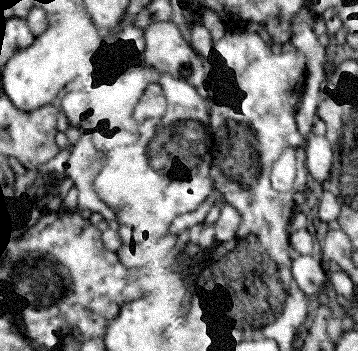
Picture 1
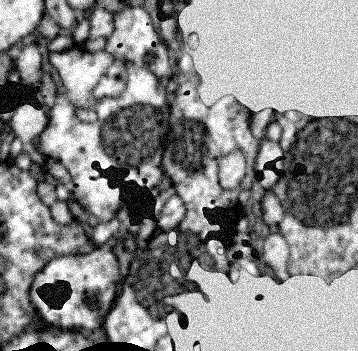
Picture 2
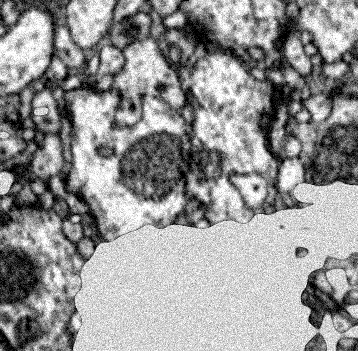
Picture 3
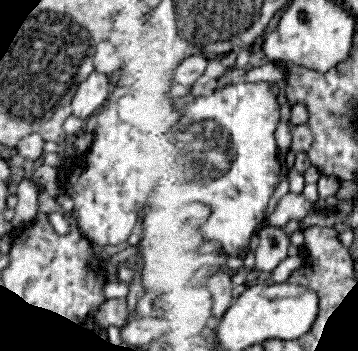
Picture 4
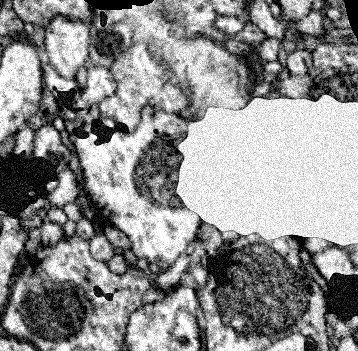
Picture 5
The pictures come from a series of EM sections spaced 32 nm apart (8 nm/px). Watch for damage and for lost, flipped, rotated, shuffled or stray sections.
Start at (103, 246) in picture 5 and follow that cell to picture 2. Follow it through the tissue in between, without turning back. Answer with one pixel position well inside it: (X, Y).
(47, 192)

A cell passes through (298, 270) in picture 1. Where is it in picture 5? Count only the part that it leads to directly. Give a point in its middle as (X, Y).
(335, 264)

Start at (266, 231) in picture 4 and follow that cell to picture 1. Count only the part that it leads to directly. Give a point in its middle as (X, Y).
(76, 104)

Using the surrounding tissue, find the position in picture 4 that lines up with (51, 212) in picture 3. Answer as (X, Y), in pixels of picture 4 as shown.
(313, 161)

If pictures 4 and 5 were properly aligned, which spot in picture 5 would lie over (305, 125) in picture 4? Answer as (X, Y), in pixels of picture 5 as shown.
(108, 262)

